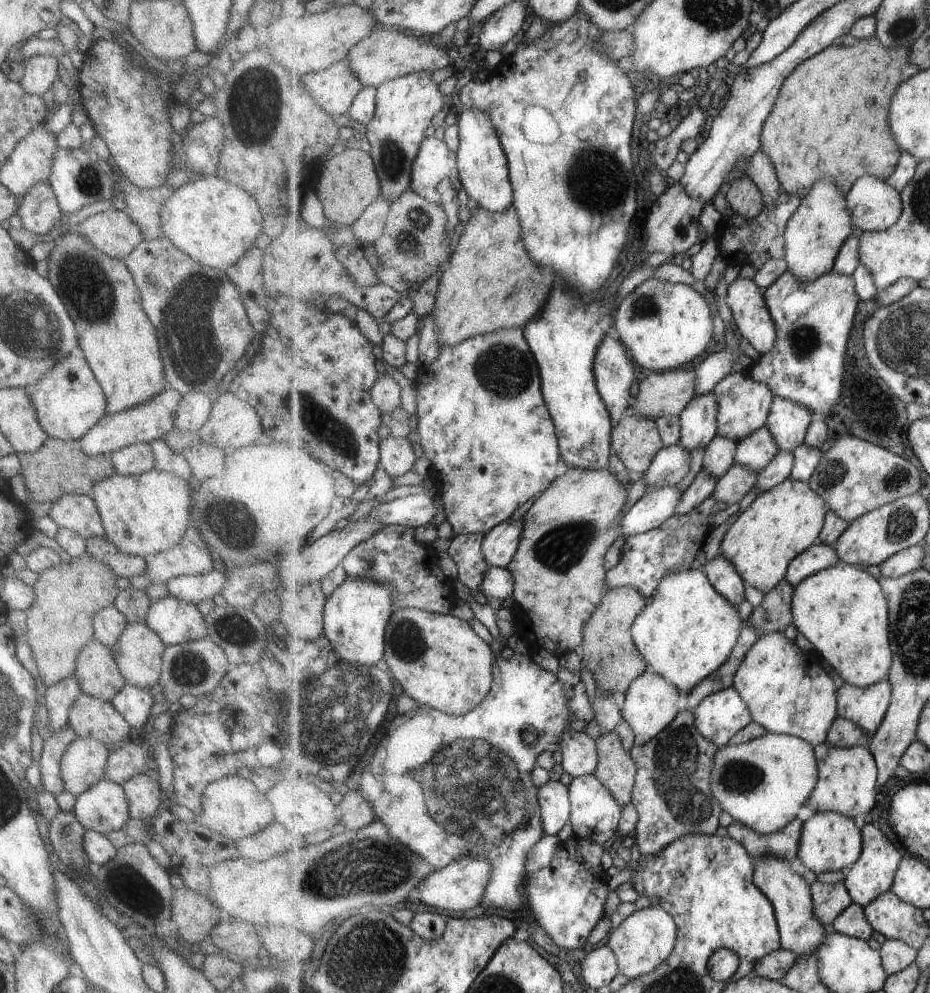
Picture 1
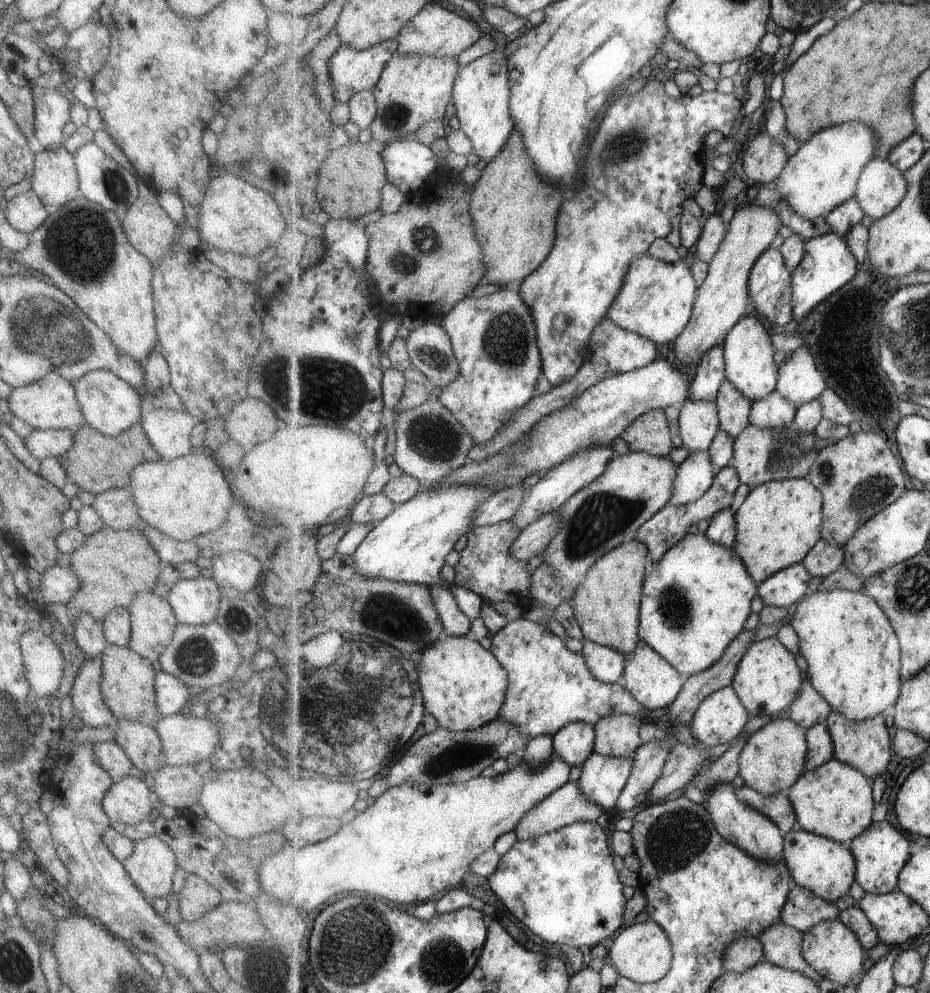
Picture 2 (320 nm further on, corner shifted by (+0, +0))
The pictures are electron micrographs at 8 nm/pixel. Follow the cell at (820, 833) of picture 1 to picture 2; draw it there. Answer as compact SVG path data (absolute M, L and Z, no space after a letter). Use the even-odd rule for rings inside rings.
M799 823L785 835L785 860L792 874L793 884L813 891L817 896L833 903L849 894L856 882L856 860L851 849L839 841L807 832Z

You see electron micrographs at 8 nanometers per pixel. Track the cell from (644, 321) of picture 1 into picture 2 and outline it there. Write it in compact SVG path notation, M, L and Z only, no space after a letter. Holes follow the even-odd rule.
M649 254L636 258L627 271L622 289L610 306L608 317L619 326L654 340L664 350L667 342L675 342L686 330L694 314L699 284L691 267L686 258L672 263Z

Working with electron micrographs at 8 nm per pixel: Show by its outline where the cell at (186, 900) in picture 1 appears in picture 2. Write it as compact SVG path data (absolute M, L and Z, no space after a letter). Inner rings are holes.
M186 874L184 881L177 895L181 921L198 920L207 910L222 902L219 892L203 879L193 874Z

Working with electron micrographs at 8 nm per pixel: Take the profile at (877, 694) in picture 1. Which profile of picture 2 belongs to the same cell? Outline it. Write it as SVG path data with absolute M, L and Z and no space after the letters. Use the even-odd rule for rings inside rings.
M831 712L826 720L831 738L834 742L834 757L843 764L859 769L873 781L887 772L887 766L893 758L891 752L891 736L885 724L885 716L881 713L872 719L864 721L849 721L846 716L838 712Z

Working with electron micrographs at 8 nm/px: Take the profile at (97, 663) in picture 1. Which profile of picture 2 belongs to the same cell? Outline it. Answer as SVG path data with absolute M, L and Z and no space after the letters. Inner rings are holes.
M106 644L101 655L101 681L99 692L112 719L134 722L152 727L160 720L153 704L153 682L155 672L147 660L131 652L126 646Z

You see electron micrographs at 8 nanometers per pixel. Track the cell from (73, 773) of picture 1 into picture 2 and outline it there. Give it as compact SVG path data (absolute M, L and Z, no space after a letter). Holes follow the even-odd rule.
M114 741L91 742L91 756L95 758L95 764L107 772L111 784L134 772L131 762Z

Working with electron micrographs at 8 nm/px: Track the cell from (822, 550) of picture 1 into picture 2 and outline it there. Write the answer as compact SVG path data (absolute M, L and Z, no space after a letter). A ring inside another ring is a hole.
M803 563L794 564L759 584L758 596L764 606L788 609L808 594L811 580L812 574Z

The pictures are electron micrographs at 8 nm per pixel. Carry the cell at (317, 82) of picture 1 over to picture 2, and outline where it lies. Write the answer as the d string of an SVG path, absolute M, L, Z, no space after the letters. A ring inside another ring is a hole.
M386 40L361 50L342 44L329 62L329 74L331 74L331 82L334 82L336 99L348 103L354 94L372 89L379 82L389 61L397 54L398 46L398 40Z

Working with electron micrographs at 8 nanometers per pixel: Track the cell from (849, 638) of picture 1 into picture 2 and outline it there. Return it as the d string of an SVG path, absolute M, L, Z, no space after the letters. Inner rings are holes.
M843 588L817 589L788 611L799 638L799 652L808 662L811 684L835 712L861 722L898 703L903 682L902 645L874 597Z

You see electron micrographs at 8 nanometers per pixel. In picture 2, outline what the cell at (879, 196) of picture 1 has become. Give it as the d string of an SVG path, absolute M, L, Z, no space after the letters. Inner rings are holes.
M877 157L863 168L855 198L866 216L875 220L891 215L906 197L906 176L888 159Z

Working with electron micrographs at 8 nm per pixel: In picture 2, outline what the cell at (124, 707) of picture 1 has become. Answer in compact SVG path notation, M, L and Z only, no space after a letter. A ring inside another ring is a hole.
M156 672L153 682L153 704L155 712L159 712L160 717L180 713L195 701L190 696L188 688L179 680L165 672Z

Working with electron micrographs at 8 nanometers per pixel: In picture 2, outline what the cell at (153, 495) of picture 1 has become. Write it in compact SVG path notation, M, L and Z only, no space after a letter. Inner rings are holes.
M198 449L172 458L138 464L129 473L128 491L132 494L139 524L175 540L191 540L223 524L233 504L231 490L221 468L210 453Z

